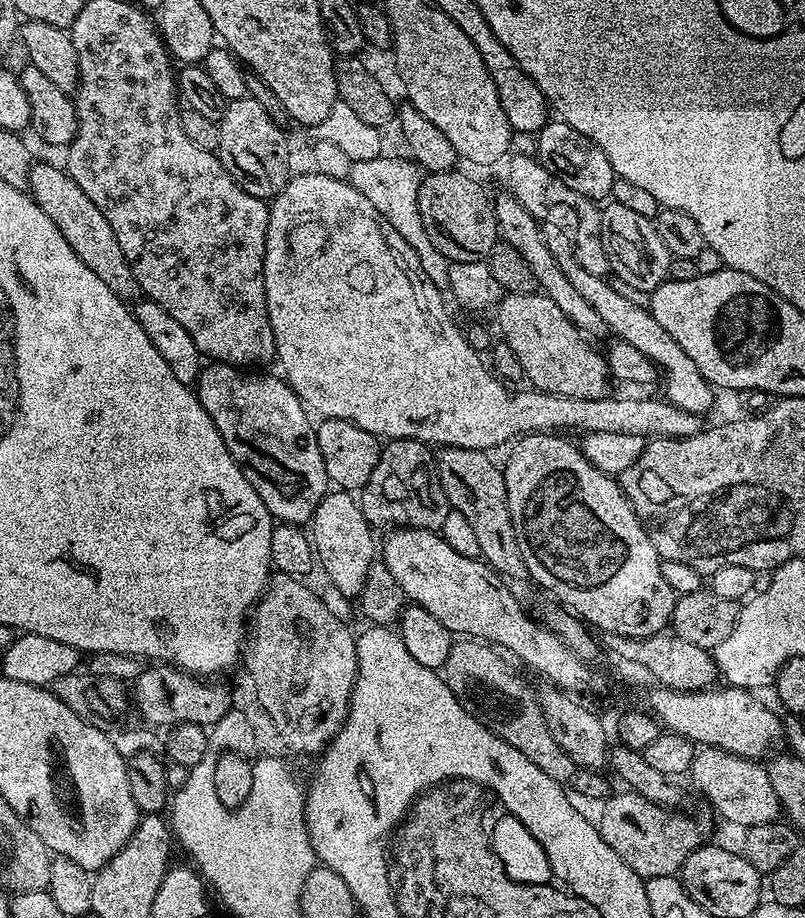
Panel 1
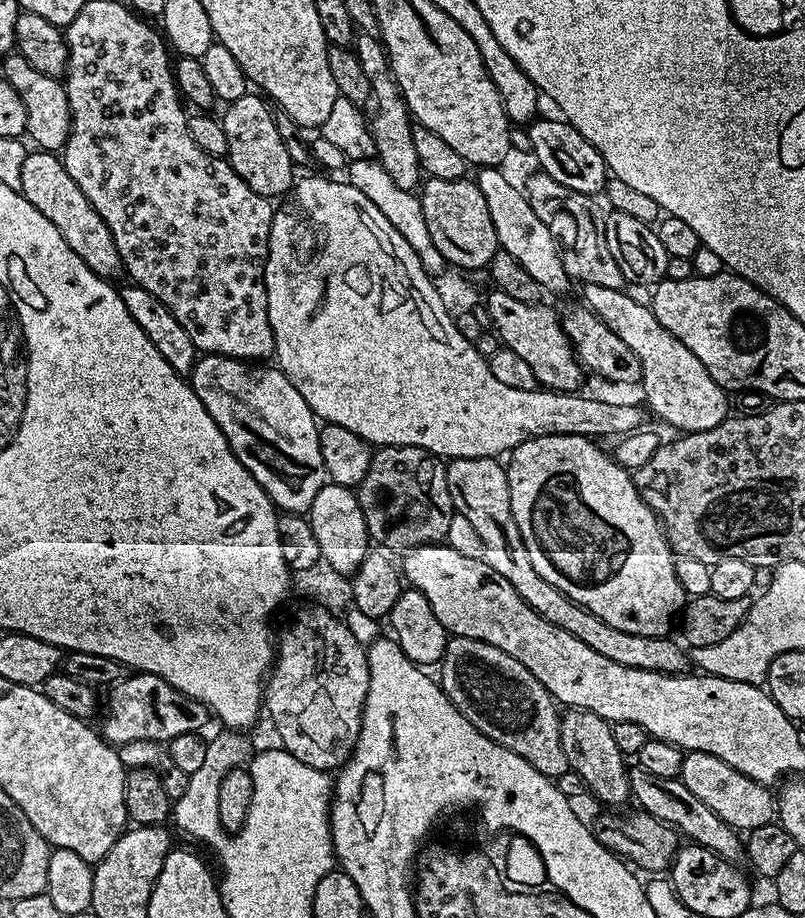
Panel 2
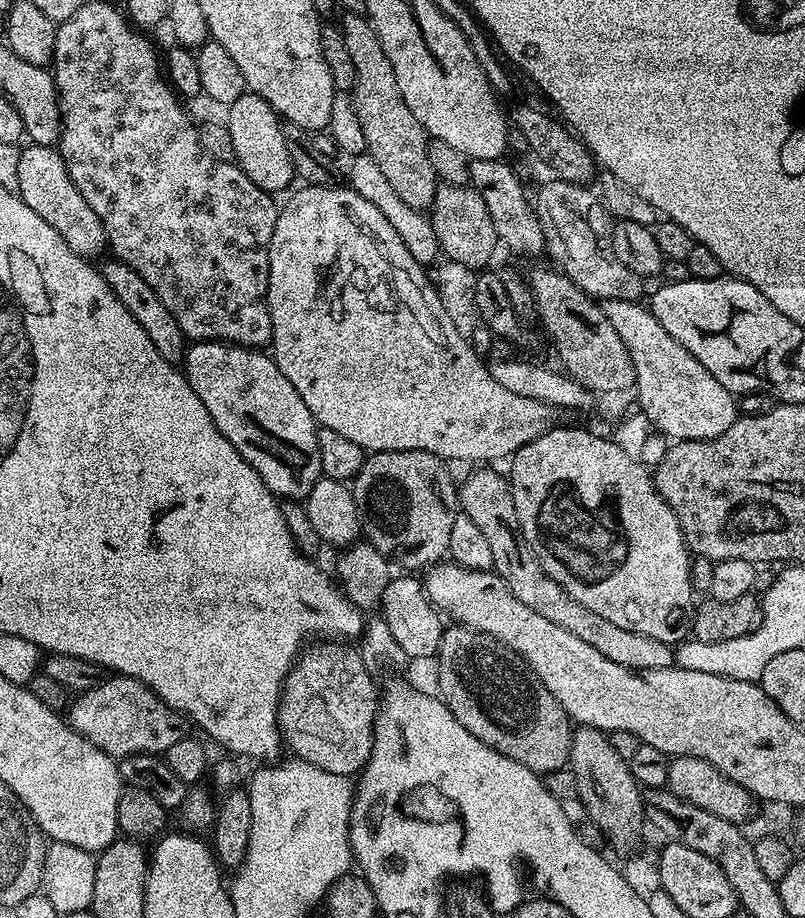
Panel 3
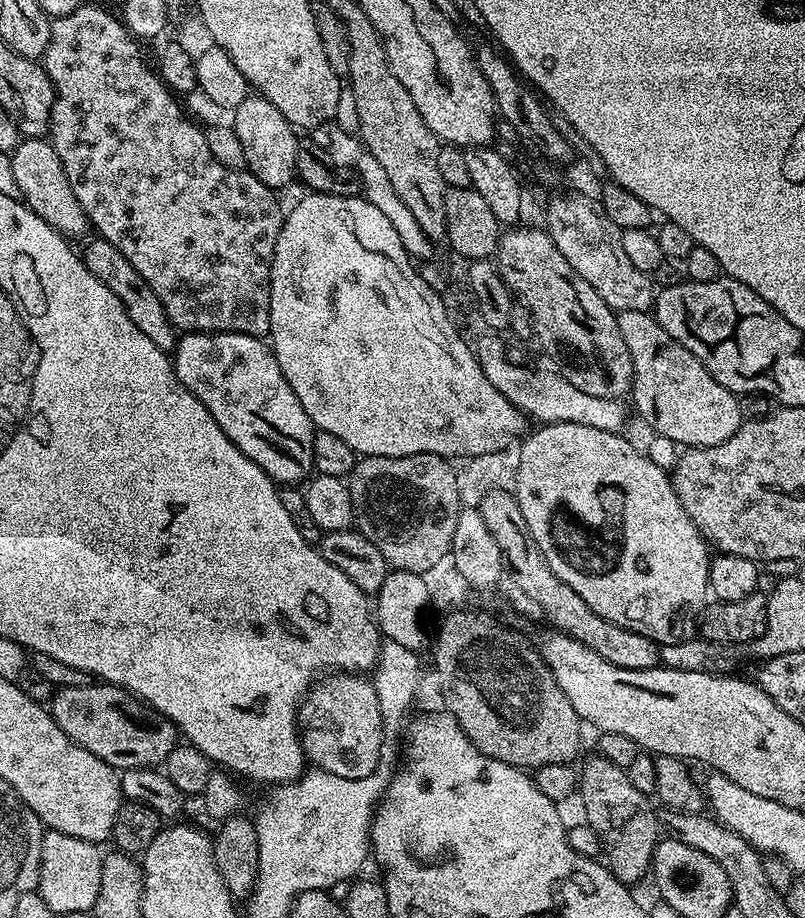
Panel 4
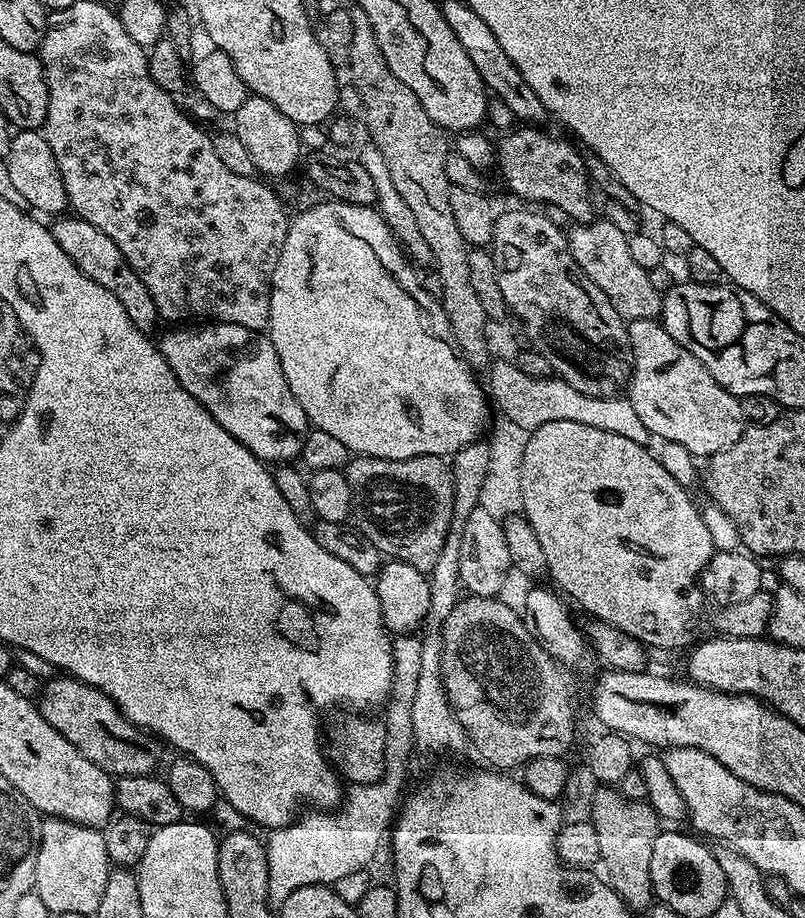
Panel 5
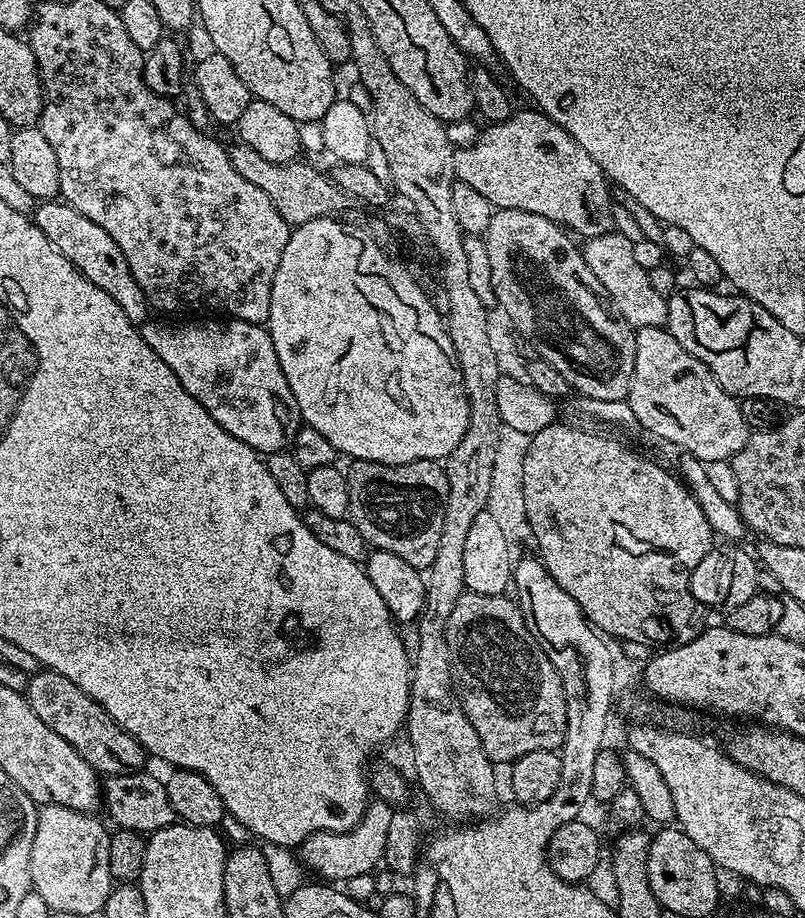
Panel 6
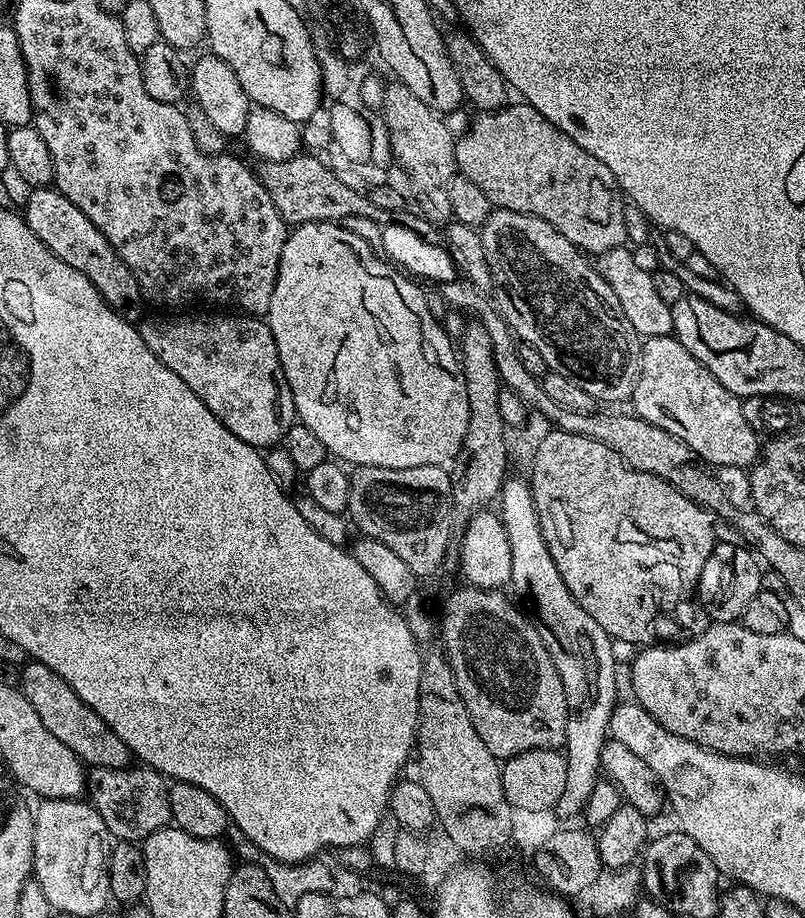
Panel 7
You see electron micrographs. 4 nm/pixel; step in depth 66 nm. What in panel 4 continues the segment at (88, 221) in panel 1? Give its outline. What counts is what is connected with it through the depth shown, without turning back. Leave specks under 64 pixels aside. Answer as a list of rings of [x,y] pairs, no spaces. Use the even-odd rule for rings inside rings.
[[[24,138],[10,155],[18,190],[31,212],[65,238],[87,237],[90,232],[88,215],[82,210],[82,202],[74,198],[74,190],[70,190],[66,170],[52,143],[44,138]]]

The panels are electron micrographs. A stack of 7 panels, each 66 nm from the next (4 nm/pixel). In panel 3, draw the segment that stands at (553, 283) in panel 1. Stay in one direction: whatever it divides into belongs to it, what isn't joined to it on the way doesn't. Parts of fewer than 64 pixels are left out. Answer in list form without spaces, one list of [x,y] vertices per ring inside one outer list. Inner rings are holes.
[[[478,159],[469,161],[470,182],[473,188],[480,193],[483,202],[487,206],[490,218],[494,221],[497,241],[518,253],[530,256],[544,252],[544,231],[540,220],[536,216],[531,199],[516,176],[515,172],[503,159]]]

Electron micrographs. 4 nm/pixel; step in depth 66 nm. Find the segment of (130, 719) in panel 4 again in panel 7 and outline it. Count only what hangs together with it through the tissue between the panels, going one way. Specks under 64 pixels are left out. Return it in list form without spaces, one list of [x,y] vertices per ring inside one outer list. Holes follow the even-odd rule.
[[[25,663],[18,687],[26,702],[34,706],[38,718],[42,718],[42,726],[46,726],[46,730],[50,730],[50,734],[54,734],[54,738],[58,738],[58,742],[66,745],[85,765],[92,768],[126,768],[133,763],[134,757],[126,742],[122,742],[122,738],[118,738],[118,734],[114,734],[114,730],[110,730],[110,726],[106,726],[106,722],[102,722],[102,718],[98,718],[86,702],[82,702],[82,698],[78,698],[78,694],[74,694],[71,686],[50,670],[50,666]]]

